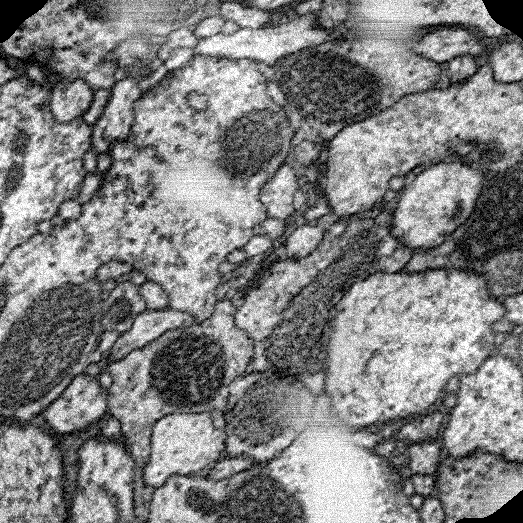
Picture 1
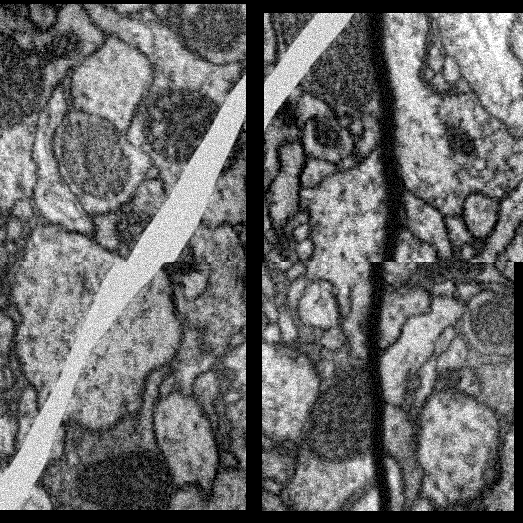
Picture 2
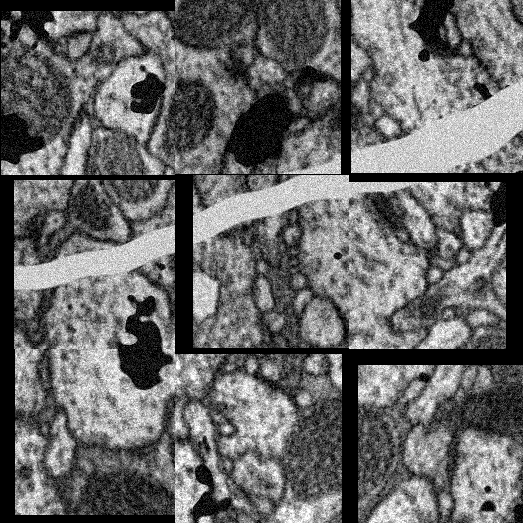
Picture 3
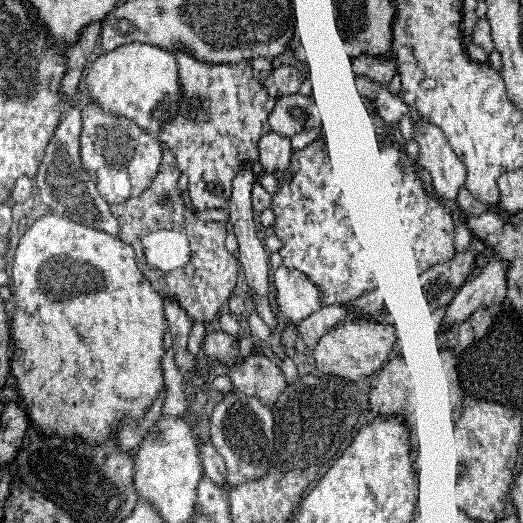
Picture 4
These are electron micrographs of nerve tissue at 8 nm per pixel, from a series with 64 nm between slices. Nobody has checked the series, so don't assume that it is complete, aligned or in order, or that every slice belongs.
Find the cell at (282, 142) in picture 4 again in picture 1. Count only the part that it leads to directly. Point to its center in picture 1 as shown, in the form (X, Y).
(155, 297)

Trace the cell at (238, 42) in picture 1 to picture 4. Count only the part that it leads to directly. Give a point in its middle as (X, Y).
(489, 288)

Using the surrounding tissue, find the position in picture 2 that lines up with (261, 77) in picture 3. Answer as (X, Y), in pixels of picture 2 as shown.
(312, 116)

